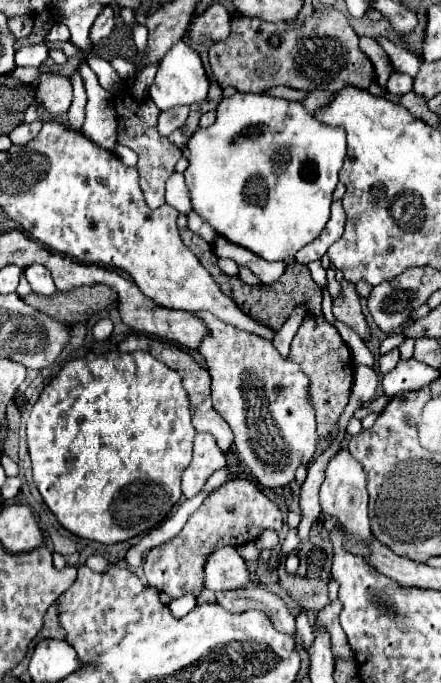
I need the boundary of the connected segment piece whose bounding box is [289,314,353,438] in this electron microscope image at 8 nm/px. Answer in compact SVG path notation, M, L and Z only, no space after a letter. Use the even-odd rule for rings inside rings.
M307 314L291 342L289 356L303 368L303 372L307 372L307 376L311 376L311 402L317 414L317 432L319 438L323 438L325 434L329 434L331 426L337 422L349 400L353 384L353 358L349 346L343 342L337 330L325 320L325 316Z

